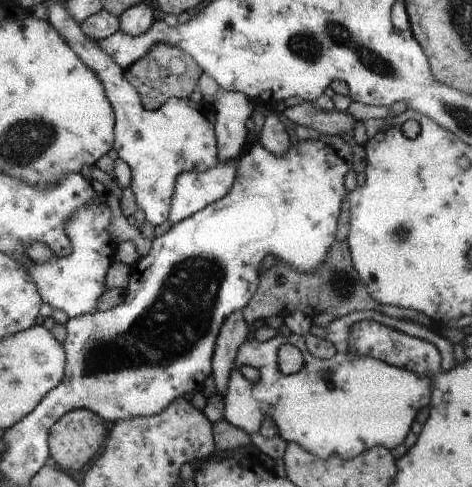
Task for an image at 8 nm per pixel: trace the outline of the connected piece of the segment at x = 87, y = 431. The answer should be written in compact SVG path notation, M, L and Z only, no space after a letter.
M88 409L70 411L62 415L50 429L48 435L49 455L56 464L56 467L79 471L91 459L95 458L95 454L97 455L97 451L99 451L106 433L108 433L107 423L99 419L93 411Z

